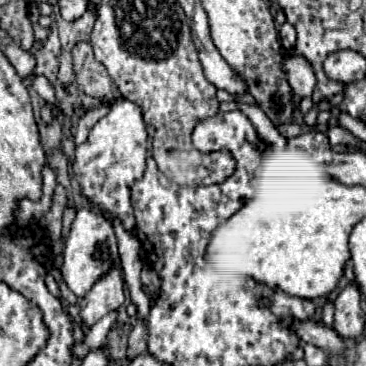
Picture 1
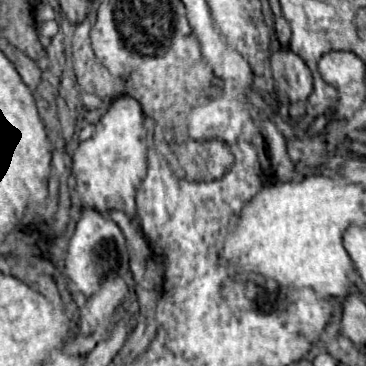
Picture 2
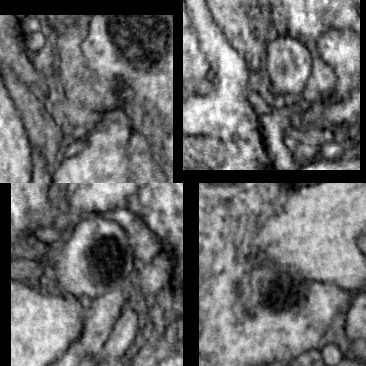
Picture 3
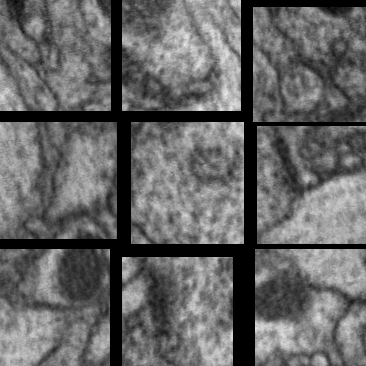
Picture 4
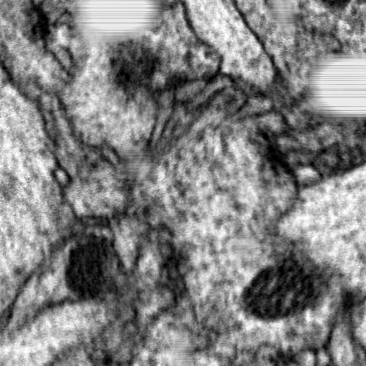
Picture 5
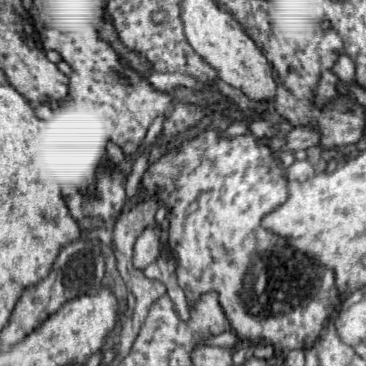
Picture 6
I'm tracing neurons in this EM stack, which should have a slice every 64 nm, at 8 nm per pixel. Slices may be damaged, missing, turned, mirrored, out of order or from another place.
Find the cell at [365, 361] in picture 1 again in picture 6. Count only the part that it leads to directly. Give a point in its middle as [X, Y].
[354, 319]

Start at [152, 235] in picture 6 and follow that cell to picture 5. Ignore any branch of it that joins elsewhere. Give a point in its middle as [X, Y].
[149, 268]

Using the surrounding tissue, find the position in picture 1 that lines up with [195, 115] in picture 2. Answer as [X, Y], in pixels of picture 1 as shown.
[198, 126]

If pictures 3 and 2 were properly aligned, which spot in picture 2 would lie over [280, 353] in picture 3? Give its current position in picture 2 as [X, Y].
[268, 359]

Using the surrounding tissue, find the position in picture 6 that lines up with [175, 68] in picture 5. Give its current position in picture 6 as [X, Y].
[174, 76]

